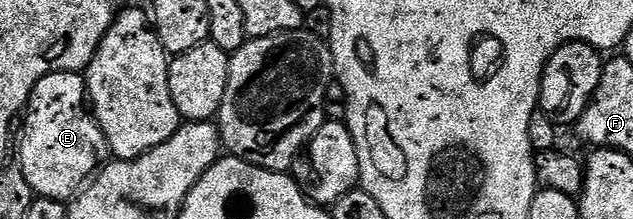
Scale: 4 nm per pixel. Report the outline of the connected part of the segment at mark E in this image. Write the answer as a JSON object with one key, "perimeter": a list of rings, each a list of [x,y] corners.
{"perimeter":[[[81,72],[44,75],[26,104],[25,117],[17,158],[24,179],[28,179],[37,196],[69,202],[111,156],[102,128],[88,108],[85,76]]]}

